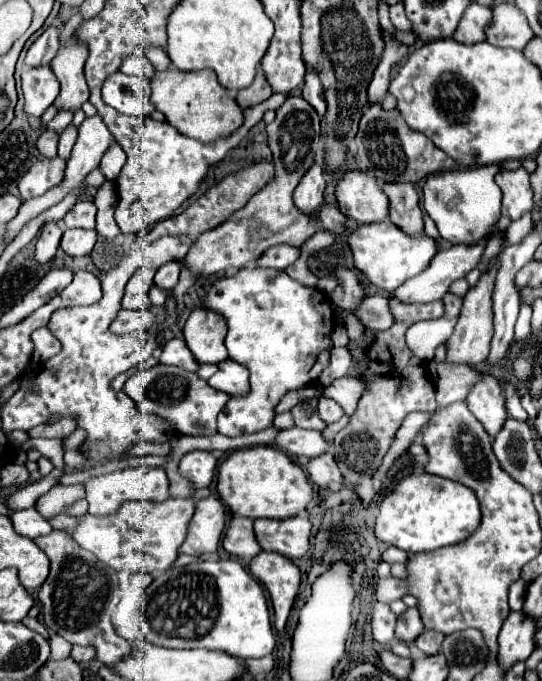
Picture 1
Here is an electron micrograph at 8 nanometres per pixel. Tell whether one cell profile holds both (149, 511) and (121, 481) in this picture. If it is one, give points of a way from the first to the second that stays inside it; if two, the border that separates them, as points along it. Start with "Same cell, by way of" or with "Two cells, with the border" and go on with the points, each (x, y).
Two cells, with the border (88, 513), (97, 516), (113, 515), (121, 507), (121, 504), (127, 503), (128, 501), (164, 502), (165, 500), (167, 500), (167, 498), (170, 498)

